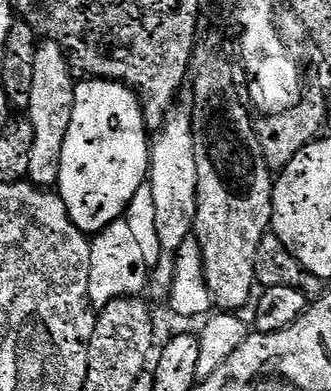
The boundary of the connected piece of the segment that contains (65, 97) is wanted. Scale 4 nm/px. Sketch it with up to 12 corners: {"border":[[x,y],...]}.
{"border":[[41,40],[26,116],[34,123],[27,180],[60,179],[78,81],[68,54]]}

